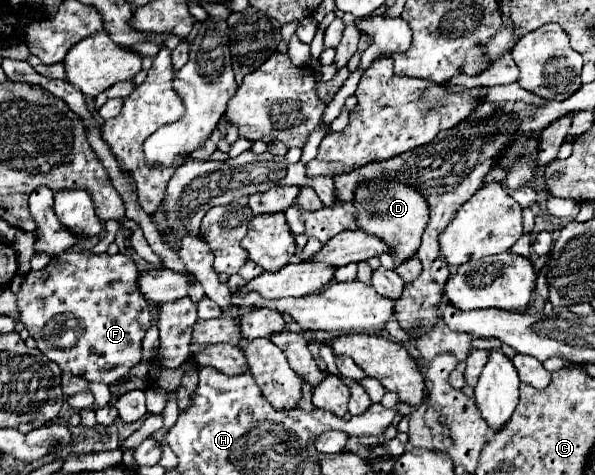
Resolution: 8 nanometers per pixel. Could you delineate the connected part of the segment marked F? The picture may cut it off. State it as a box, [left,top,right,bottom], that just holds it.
[16,253,150,383]

